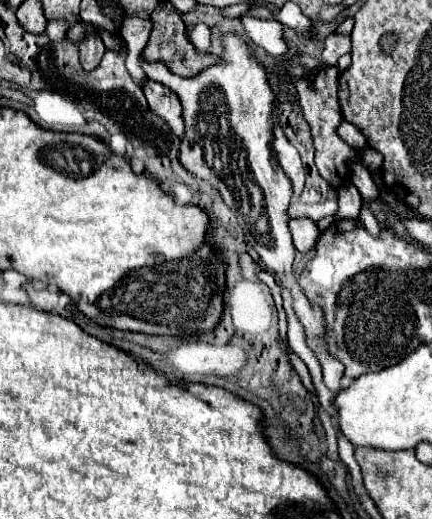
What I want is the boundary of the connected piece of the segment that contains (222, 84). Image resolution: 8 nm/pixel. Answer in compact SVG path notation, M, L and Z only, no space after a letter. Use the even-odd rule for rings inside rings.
M225 33L221 37L223 53L219 63L199 71L195 77L179 77L167 69L163 61L147 63L141 61L145 75L153 81L163 83L179 95L183 105L185 135L181 139L181 165L195 177L211 183L227 203L227 207L237 215L237 221L247 237L247 243L257 249L261 261L273 271L275 279L289 289L293 299L293 311L305 331L305 343L315 353L321 363L323 383L339 393L343 379L343 363L329 353L327 347L327 325L325 311L311 303L297 283L293 273L295 247L289 233L289 203L293 197L291 181L279 165L273 151L273 109L275 95L271 91L265 65L257 59L251 45L243 41L237 33ZM225 175L225 177L219 177Z

